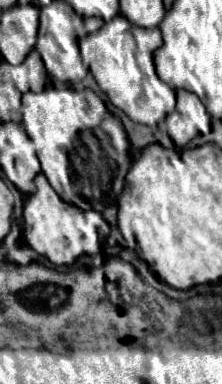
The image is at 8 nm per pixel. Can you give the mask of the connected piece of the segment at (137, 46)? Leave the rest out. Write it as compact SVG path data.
M116 16L100 30L90 32L79 41L82 61L96 78L100 90L132 122L146 126L156 126L160 120L166 118L166 114L174 112L176 106L175 91L164 84L154 70L152 52L160 44L160 28L140 28L130 24L124 16Z

